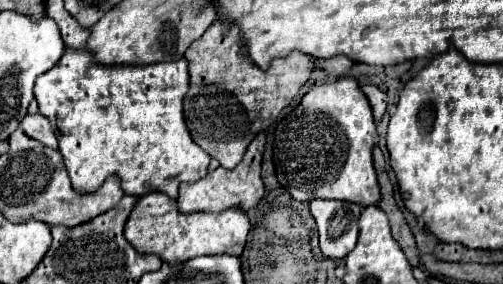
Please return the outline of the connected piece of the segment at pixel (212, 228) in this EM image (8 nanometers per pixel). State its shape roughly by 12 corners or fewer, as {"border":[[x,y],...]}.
{"border":[[138,199],[124,237],[168,265],[242,255],[246,213],[190,213]]}

